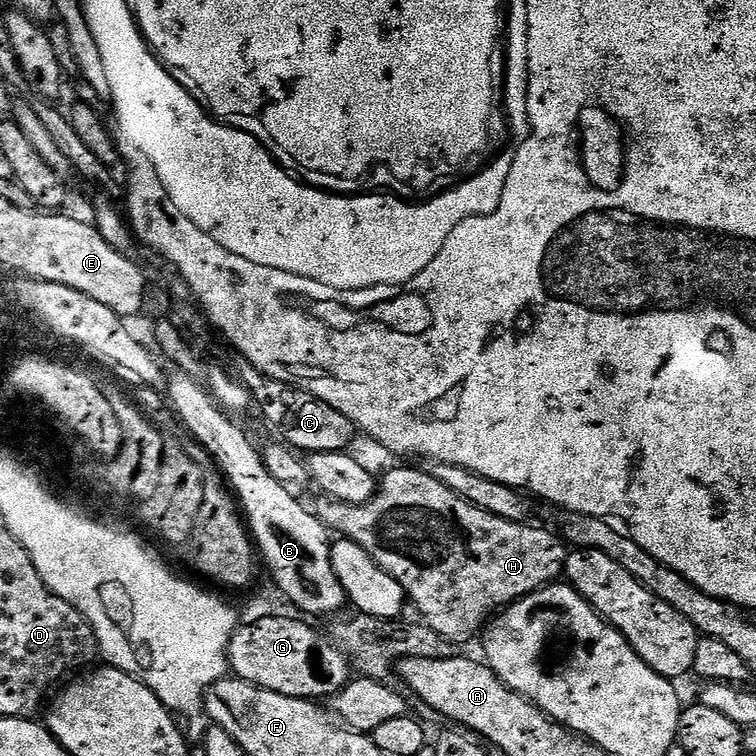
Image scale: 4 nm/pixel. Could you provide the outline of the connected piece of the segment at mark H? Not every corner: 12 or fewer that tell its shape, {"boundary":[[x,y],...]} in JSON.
{"boundary":[[426,470],[320,498],[423,623],[457,646],[559,581],[553,529]]}

